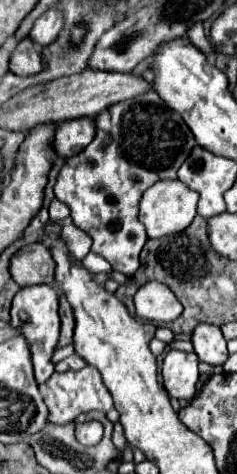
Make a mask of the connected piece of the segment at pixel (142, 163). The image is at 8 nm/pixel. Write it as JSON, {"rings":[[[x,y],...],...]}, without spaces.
{"rings":[[[148,91],[136,99],[116,103],[106,111],[98,113],[94,141],[84,147],[84,151],[66,161],[54,185],[56,199],[68,205],[72,221],[92,237],[92,251],[102,255],[114,271],[120,271],[124,275],[134,275],[138,271],[138,255],[148,239],[144,225],[138,219],[138,205],[142,193],[160,179],[176,179],[176,171],[188,159],[194,143],[194,135],[184,123],[184,119],[174,109],[170,109],[156,95],[156,91]]]}

